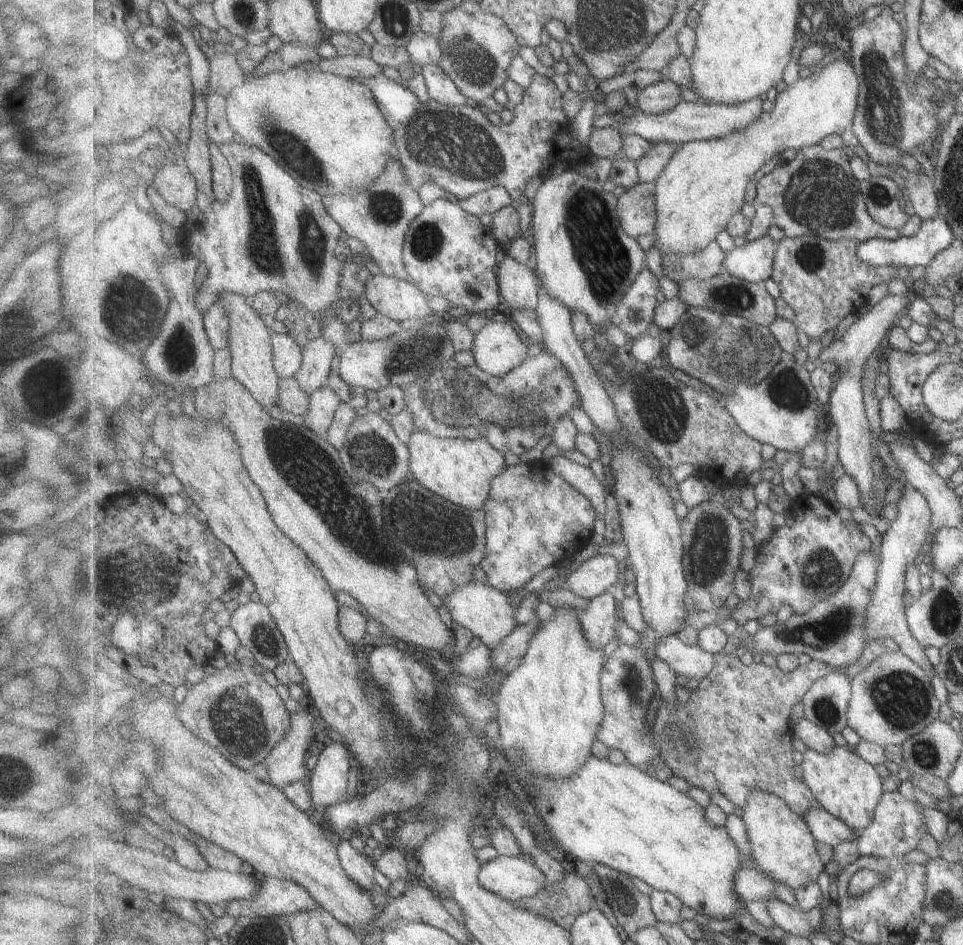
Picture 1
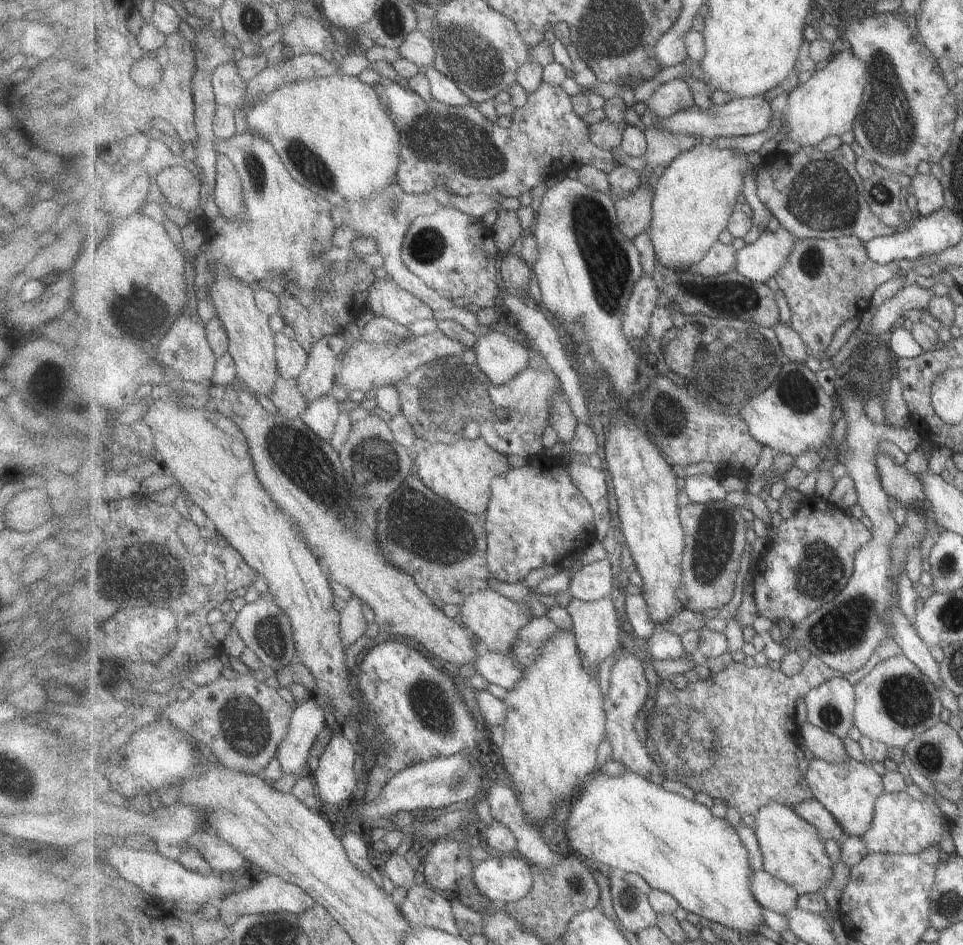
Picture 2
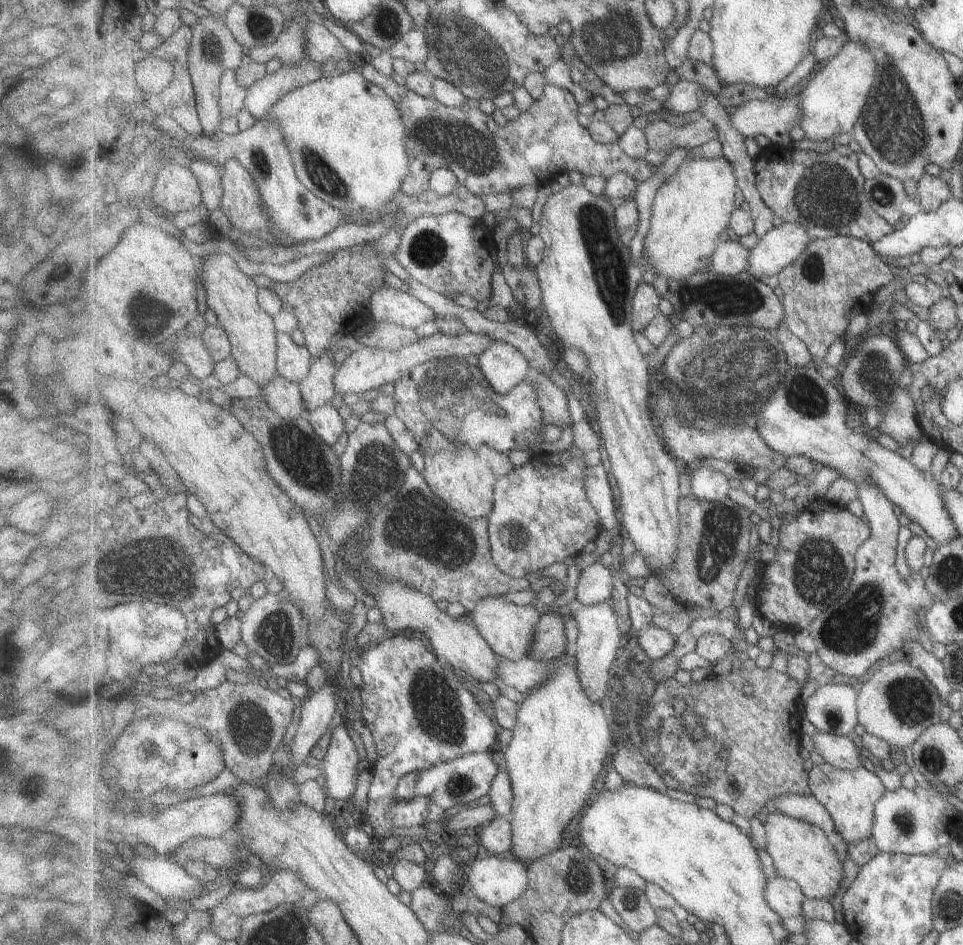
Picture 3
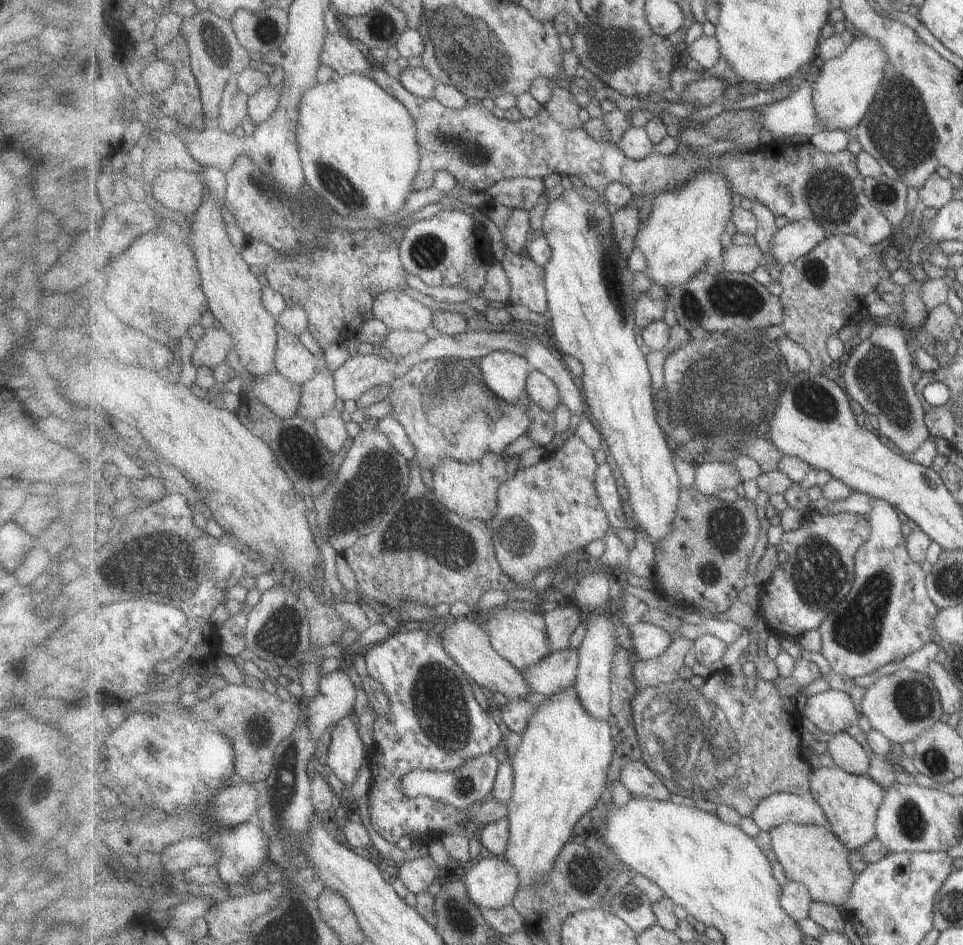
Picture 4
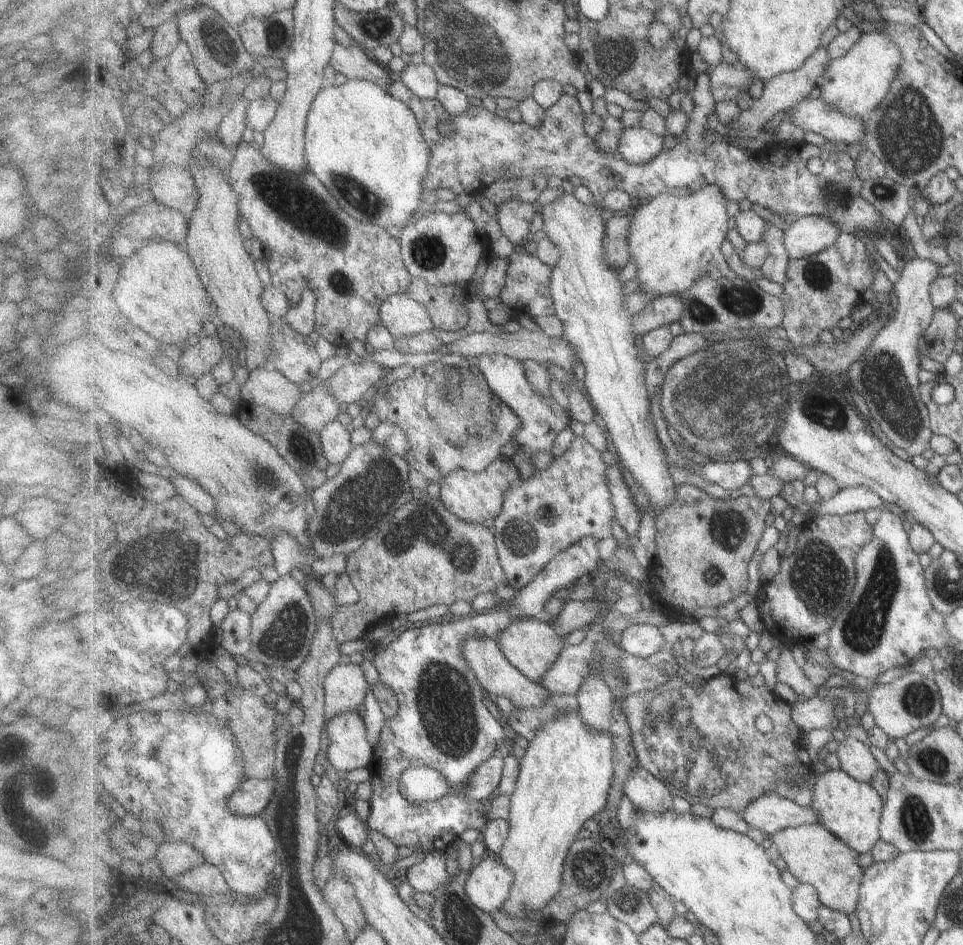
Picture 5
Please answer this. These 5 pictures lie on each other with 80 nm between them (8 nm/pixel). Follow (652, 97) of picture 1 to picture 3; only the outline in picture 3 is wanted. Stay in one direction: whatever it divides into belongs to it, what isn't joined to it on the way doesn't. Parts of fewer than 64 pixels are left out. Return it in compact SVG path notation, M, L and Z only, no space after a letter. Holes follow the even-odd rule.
M687 80L677 81L669 88L669 96L661 102L669 114L688 116L698 111L705 100L707 89Z

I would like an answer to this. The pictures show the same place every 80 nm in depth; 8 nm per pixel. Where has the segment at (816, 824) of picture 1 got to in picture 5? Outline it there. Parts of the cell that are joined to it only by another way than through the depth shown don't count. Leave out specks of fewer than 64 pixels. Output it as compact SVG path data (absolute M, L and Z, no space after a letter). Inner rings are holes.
M774 790L762 794L739 813L751 827L772 835L787 827L817 823L818 812L782 797Z

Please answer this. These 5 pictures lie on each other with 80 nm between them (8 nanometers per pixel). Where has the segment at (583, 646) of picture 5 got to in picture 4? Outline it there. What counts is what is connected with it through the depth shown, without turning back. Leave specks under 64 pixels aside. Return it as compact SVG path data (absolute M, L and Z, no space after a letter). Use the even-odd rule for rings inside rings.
M679 636L663 654L652 659L640 659L632 666L636 687L647 689L679 679L679 670L685 666L687 654L694 650L695 641ZM567 648L552 652L537 664L527 666L521 671L528 680L532 692L539 692L548 697L577 684L579 655L577 649Z

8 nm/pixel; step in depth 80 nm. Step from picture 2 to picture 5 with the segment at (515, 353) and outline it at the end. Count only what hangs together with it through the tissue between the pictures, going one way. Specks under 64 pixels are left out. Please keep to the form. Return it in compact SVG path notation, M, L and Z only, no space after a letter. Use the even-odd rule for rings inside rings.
M487 353L481 355L478 360L479 367L493 392L520 418L521 426L513 438L518 445L518 451L512 457L512 461L519 467L522 478L528 479L536 471L529 457L536 452L549 452L553 448L555 438L565 428L569 428L569 422L572 419L570 412L563 410L555 398L546 397L532 388L524 361L501 353Z

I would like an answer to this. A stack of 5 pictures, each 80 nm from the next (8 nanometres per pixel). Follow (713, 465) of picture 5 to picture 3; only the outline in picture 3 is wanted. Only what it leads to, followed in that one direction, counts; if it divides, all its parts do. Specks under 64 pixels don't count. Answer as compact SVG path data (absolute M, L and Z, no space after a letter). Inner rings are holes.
M699 468L692 473L691 492L699 500L723 500L731 490L731 480L719 470Z

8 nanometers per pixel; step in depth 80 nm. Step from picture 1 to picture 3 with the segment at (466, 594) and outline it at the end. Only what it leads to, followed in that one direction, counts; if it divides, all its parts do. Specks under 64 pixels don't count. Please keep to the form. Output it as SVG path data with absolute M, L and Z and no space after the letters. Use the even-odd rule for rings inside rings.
M497 596L479 598L479 602L468 613L471 623L480 631L493 652L508 660L521 660L528 657L529 650L533 647L537 622L540 622L543 616L539 605L513 604Z

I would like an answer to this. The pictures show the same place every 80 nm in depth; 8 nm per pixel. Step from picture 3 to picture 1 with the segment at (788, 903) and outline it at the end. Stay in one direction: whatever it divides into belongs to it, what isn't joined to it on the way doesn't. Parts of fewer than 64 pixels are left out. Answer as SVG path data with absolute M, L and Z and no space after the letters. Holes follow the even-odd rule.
M741 867L735 875L735 890L743 903L759 901L765 903L777 898L774 880L760 868Z

